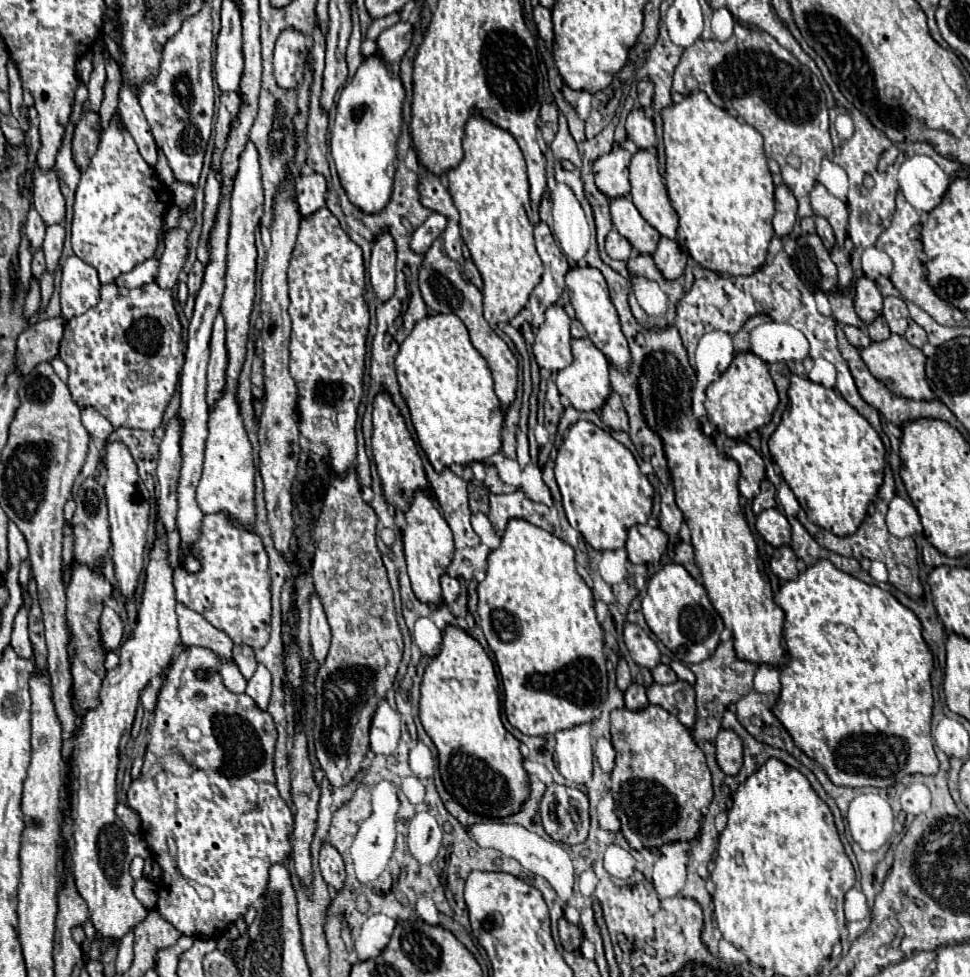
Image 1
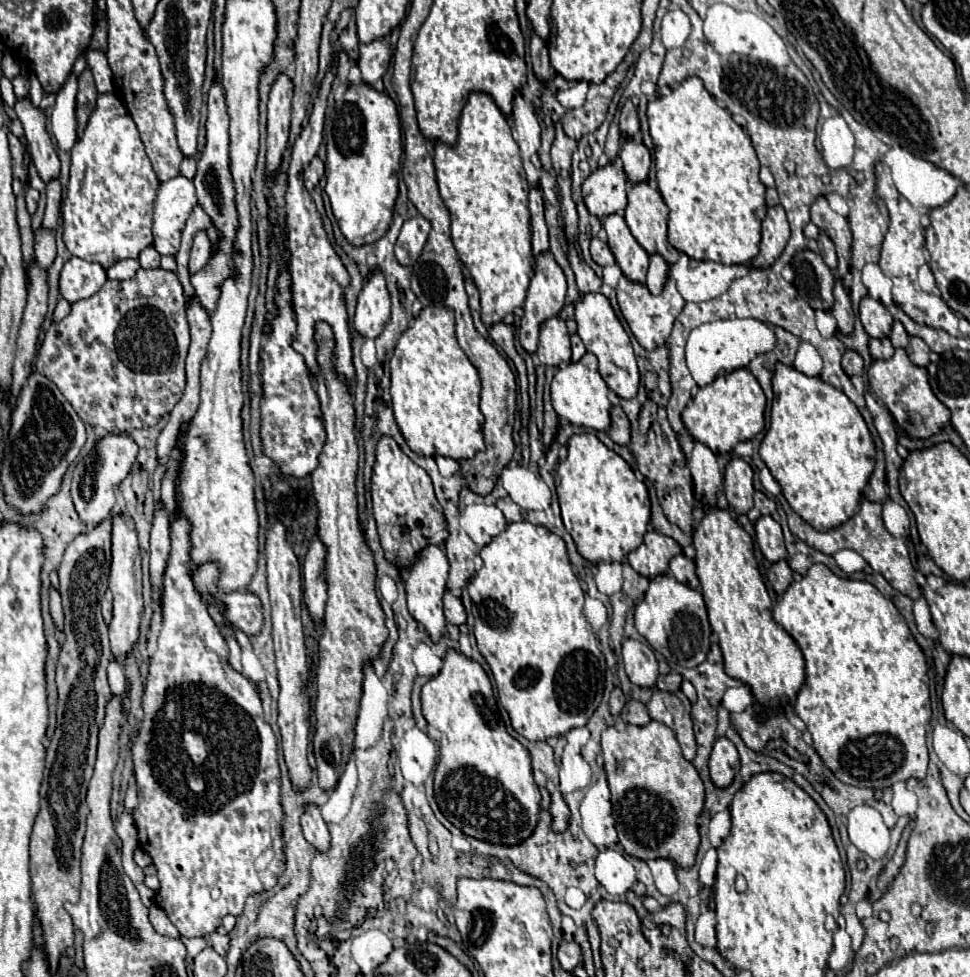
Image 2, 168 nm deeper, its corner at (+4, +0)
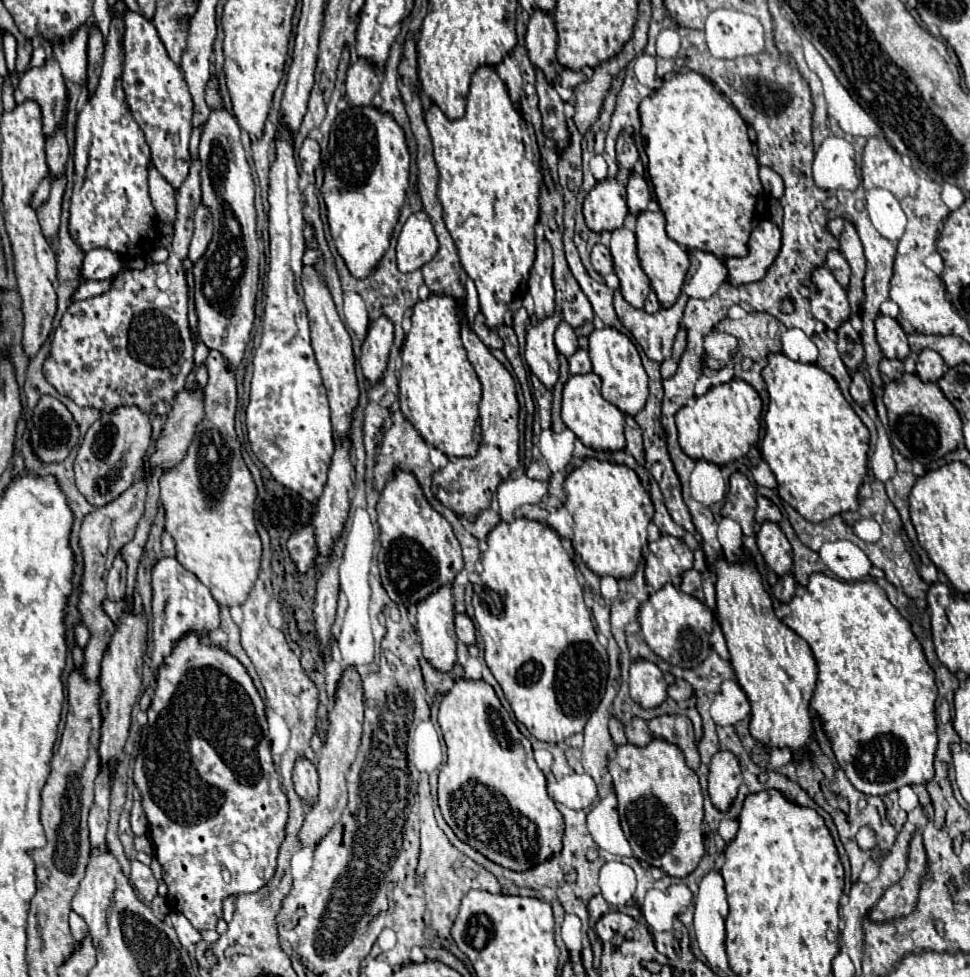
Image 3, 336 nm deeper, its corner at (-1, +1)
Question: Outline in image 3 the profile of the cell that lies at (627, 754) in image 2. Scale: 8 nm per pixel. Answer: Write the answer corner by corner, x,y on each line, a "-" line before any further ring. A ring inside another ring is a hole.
652,737
652,741
646,747
636,747
632,743
618,745
614,757
608,761
608,771
612,775
614,791
618,797
620,825
634,851
634,857
652,867
660,867
672,877
690,875
706,851
702,835
704,811
702,811
702,787
698,775
686,765
682,749
660,737

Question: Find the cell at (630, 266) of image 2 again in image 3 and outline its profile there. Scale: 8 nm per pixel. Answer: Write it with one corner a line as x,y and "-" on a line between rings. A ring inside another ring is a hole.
620,227
612,231
610,253
614,257
614,271
620,277
620,291
630,305
642,307
650,293
650,279
646,277
638,261
638,253
634,245
636,241
630,229

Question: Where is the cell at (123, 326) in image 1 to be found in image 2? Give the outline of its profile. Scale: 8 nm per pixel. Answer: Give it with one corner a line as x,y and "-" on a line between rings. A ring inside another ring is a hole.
141,268
131,280
107,280
97,294
75,302
69,316
61,322
53,322
41,342
35,366
39,374
61,390
85,424
101,426
107,432
131,432
135,428
155,426
181,400
185,390
187,350
189,326
177,274
163,268

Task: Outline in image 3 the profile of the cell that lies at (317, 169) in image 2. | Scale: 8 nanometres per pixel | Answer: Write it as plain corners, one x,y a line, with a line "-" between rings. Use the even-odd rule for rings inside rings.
308,137
298,151
298,159
300,159
302,171
308,175
314,175
316,167
320,165
320,145

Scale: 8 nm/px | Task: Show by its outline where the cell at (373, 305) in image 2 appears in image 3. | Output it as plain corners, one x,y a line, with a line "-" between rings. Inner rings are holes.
380,315
370,323
360,347
360,365
370,383
376,383
382,377
392,341
394,341
394,325
386,315

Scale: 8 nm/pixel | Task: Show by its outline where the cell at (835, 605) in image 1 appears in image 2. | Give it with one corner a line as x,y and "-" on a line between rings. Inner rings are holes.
813,564
775,604
773,618
793,636
805,656
807,680
793,708
811,732
813,746
825,766
841,782
873,790
909,778
925,778
929,762
925,726
931,720
927,662
895,604
865,580
839,578
827,566

